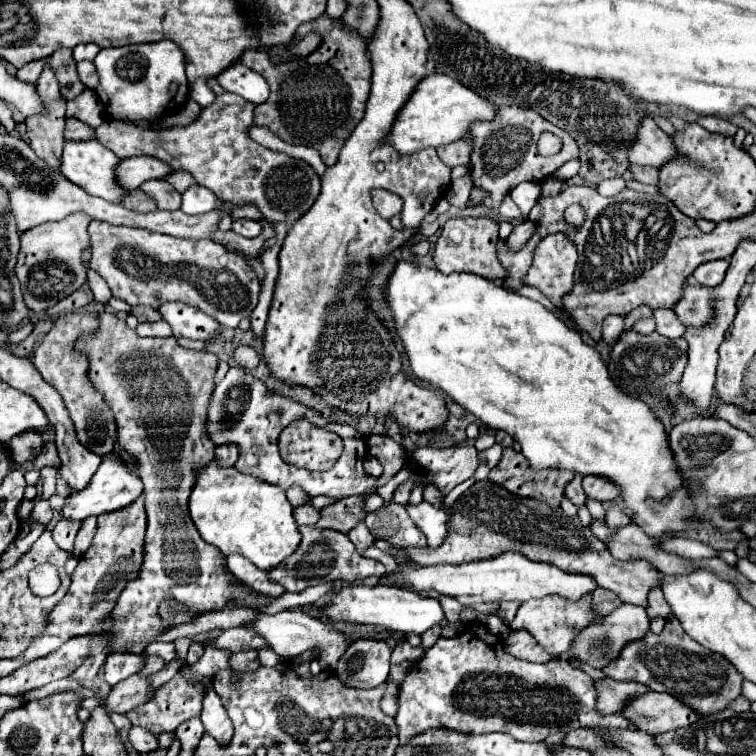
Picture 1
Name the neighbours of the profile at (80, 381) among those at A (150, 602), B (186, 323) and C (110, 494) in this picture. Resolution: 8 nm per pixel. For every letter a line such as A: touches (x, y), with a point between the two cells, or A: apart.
A: touches (92, 382)
B: apart
C: touches (109, 453)

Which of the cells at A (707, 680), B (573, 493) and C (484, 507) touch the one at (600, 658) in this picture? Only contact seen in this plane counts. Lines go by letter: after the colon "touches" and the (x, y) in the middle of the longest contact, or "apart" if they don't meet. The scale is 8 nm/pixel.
A: touches (625, 646)
B: apart
C: touches (634, 604)

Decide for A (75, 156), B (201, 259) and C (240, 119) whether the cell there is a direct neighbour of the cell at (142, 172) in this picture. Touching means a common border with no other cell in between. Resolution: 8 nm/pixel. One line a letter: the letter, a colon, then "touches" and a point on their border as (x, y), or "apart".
A: touches (117, 178)
B: apart
C: touches (152, 156)

